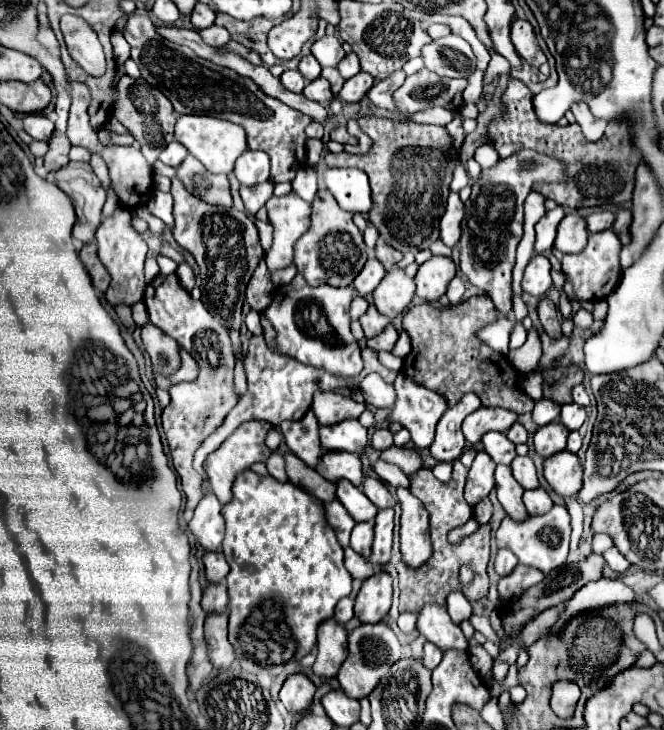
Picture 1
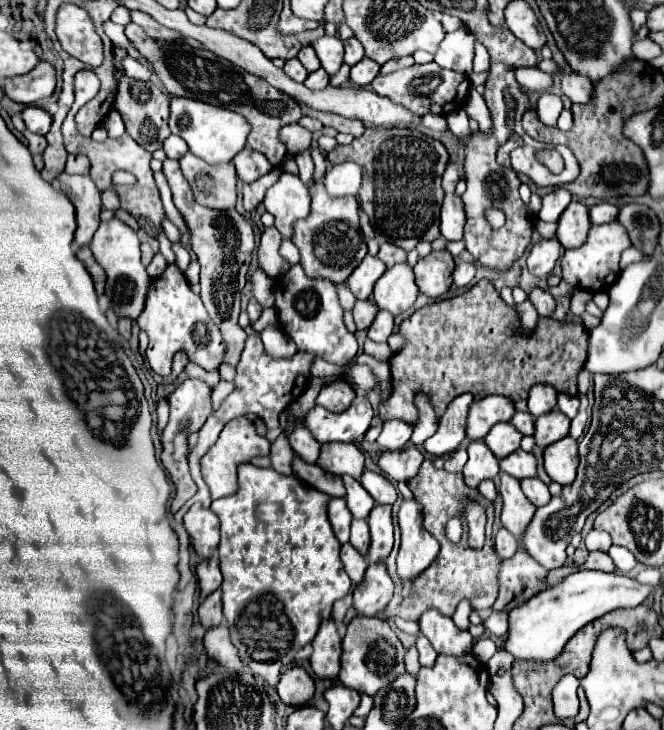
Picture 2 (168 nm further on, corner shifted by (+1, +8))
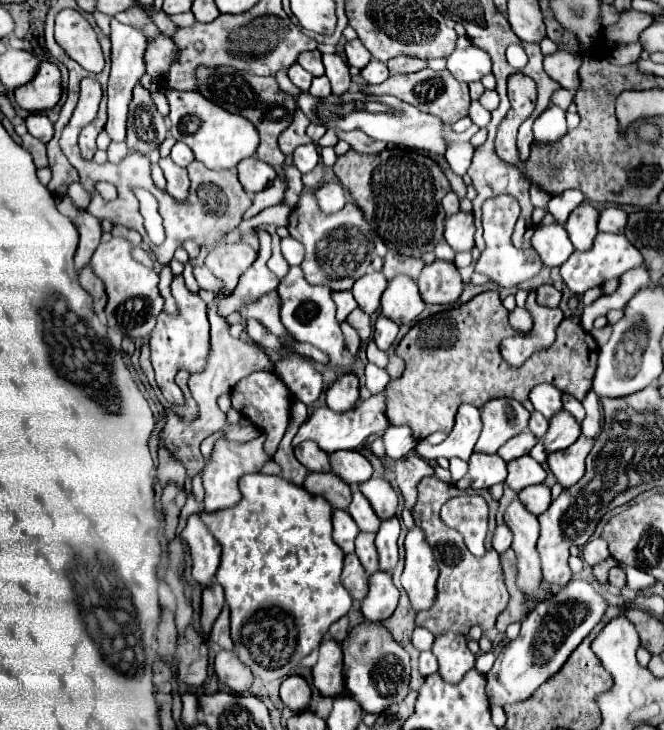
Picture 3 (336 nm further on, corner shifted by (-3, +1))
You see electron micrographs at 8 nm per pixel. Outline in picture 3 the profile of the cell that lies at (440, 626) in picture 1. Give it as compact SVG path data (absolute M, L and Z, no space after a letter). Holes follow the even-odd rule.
M446 632L446 634L438 636L434 640L432 652L438 660L440 676L450 684L458 684L462 680L462 676L474 668L476 656L468 650L466 638L460 634Z

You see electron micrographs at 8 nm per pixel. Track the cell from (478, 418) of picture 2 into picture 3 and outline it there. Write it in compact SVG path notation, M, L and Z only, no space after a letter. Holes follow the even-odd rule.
M494 398L482 406L482 434L476 442L474 452L496 454L502 444L512 436L528 430L530 412L512 398Z

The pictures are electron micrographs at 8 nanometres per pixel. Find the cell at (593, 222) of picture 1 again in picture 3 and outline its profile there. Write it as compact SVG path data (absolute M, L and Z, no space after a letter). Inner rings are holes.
M610 206L604 208L600 212L600 222L598 222L598 230L600 232L610 232L610 234L622 234L622 228L626 226L628 214L622 208Z

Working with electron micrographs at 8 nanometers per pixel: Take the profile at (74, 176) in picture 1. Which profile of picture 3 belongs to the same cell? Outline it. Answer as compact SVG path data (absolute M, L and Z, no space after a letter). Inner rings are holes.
M78 212L78 216L72 222L80 234L80 244L74 254L74 264L76 264L76 270L82 270L84 266L88 266L94 250L98 248L102 230L100 230L100 222L94 220L94 216L88 212Z

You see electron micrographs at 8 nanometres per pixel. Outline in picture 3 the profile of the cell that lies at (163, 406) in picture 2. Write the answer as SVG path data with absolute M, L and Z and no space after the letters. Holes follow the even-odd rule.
M163 444L158 449L158 459L158 478L161 486L164 488L168 482L174 482L180 488L184 488L186 470L180 462L173 458Z

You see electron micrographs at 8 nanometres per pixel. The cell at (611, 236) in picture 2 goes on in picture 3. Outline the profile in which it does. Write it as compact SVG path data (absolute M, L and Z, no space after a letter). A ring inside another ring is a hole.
M598 232L592 250L588 250L588 252L574 250L570 254L570 258L560 266L560 276L562 276L562 280L570 292L574 292L576 296L582 296L586 290L602 286L606 280L618 278L624 272L628 272L630 268L638 268L642 264L644 264L642 254L626 240L624 234L602 234L602 232Z

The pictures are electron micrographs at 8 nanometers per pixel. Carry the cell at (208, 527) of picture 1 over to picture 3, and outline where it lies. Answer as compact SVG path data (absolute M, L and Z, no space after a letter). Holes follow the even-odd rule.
M190 516L186 528L182 530L182 540L186 542L192 558L192 578L202 586L210 586L214 574L220 566L220 544L208 532L198 516Z

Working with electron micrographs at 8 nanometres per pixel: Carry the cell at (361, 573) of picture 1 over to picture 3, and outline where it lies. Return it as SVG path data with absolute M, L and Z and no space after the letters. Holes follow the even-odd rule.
M346 554L346 558L344 558L342 584L350 592L350 596L356 600L362 600L368 592L368 574L362 568L356 554Z

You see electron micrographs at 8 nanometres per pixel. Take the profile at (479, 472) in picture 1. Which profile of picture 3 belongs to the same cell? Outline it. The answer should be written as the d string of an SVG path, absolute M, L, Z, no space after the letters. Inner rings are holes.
M474 452L470 456L470 468L468 474L456 482L458 488L466 490L478 490L478 488L490 488L492 484L506 480L506 462L498 454L480 454Z

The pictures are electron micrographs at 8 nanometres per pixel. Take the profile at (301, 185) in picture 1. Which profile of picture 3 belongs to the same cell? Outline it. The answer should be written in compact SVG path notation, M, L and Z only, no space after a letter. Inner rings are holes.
M314 142L302 144L294 150L294 164L302 174L312 172L318 162L320 162L320 154L318 154L318 148L316 148Z

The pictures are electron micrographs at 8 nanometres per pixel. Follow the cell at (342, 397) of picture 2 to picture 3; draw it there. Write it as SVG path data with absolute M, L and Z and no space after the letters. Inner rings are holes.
M344 374L326 390L326 404L336 412L346 412L358 402L358 376Z

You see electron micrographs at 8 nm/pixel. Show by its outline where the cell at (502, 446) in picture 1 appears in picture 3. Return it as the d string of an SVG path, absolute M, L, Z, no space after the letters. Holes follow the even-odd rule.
M524 432L524 434L518 434L514 438L510 438L500 450L498 450L498 456L504 460L504 462L510 462L514 458L520 458L524 454L528 454L534 444L538 442L538 438L532 434L532 432Z

